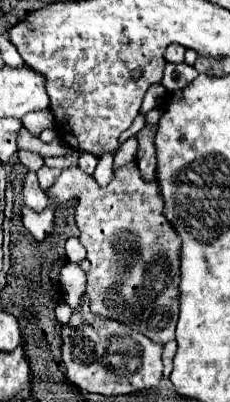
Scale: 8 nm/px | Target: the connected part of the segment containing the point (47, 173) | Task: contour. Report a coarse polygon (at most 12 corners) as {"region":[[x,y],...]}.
{"region":[[41,167],[39,187],[47,191],[59,177],[59,169]]}

